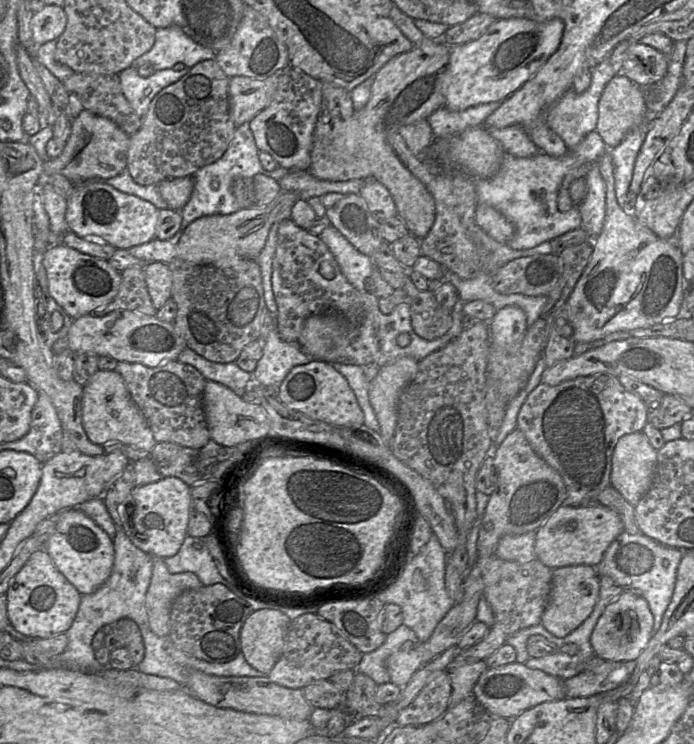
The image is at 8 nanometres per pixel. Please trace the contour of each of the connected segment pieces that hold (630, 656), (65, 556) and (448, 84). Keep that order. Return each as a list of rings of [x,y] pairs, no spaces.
[[[622,593],[609,603],[591,634],[593,652],[607,661],[636,660],[652,637],[654,618],[648,602],[641,596]]]
[[[79,508],[65,509],[59,513],[55,531],[45,544],[58,571],[81,595],[92,594],[109,578],[114,564],[112,539]]]
[[[526,18],[500,19],[477,39],[452,47],[444,75],[444,106],[460,111],[503,101],[525,84],[558,49],[564,26],[559,18],[545,22]]]

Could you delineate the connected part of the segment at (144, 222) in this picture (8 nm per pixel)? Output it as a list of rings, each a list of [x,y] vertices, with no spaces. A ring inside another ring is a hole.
[[[75,183],[75,190],[68,198],[68,229],[78,237],[98,239],[116,249],[128,250],[156,238],[158,219],[159,209],[152,203],[105,183]]]

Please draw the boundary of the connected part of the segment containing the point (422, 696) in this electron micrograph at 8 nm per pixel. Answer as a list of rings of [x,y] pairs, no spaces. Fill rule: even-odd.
[[[447,670],[433,672],[416,698],[395,720],[398,726],[422,726],[439,719],[447,710],[452,687]]]

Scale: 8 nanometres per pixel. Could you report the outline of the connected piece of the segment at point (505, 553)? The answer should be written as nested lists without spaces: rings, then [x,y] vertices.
[[[536,531],[520,535],[501,537],[496,548],[496,556],[502,560],[527,563],[536,559]]]

